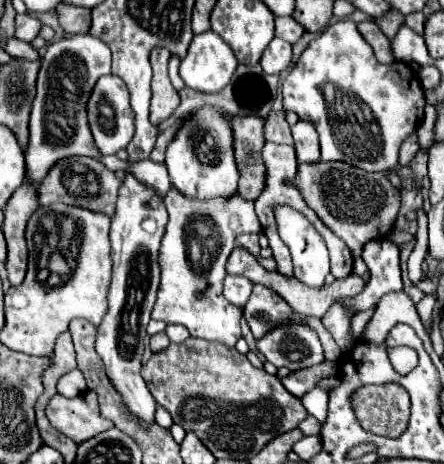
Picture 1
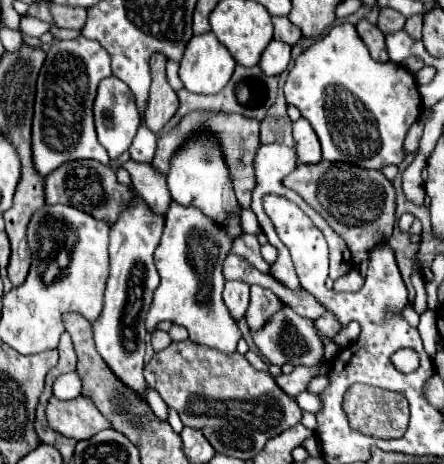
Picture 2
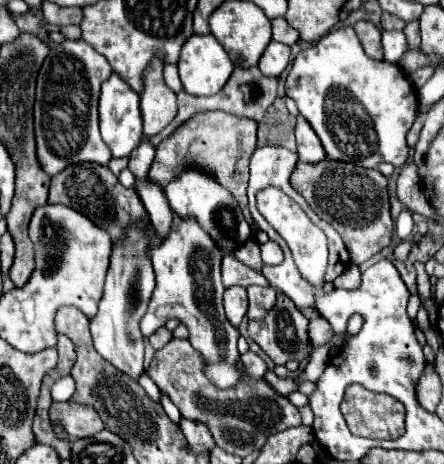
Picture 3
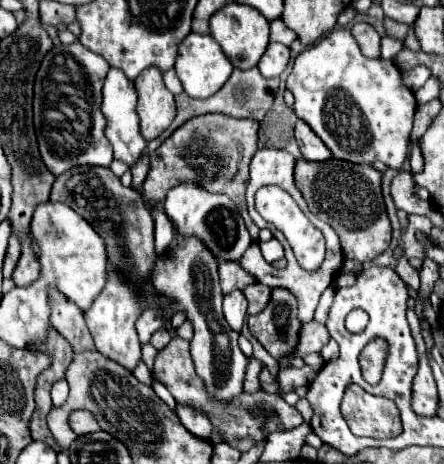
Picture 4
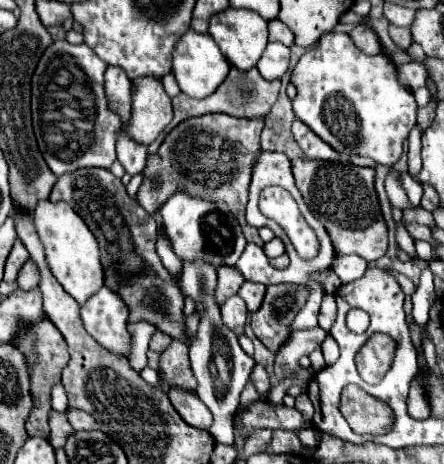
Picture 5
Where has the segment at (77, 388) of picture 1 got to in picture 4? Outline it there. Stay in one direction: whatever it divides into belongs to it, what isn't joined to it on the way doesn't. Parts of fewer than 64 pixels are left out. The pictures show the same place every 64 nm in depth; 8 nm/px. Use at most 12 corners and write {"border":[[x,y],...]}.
{"border":[[65,379],[54,383],[50,391],[53,406],[62,406],[70,386]]}

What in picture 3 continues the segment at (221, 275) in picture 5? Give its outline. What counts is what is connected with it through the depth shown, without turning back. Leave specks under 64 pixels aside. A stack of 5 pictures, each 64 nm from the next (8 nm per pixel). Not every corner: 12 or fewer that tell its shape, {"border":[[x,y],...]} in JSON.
{"border":[[232,254],[222,260],[222,282],[228,286],[270,286],[260,272]]}

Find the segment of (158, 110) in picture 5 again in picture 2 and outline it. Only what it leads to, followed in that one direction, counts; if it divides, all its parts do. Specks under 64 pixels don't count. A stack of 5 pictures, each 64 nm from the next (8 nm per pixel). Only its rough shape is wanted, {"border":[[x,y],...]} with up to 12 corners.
{"border":[[150,56],[152,86],[144,120],[158,134],[176,114],[166,56]]}

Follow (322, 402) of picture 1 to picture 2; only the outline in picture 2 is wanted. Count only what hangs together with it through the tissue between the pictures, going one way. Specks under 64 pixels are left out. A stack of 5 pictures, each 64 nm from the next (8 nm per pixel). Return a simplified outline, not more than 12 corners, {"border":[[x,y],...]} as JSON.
{"border":[[302,392],[296,402],[302,410],[318,414],[322,408],[320,394]]}

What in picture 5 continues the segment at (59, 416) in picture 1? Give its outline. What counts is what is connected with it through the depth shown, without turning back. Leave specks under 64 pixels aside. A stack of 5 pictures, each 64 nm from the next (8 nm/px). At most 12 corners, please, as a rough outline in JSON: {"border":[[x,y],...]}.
{"border":[[68,410],[74,430],[96,430],[96,420],[84,410]]}

